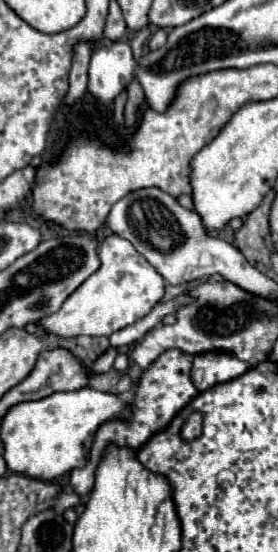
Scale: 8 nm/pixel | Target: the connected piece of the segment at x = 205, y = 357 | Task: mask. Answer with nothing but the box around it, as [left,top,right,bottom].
[193,352,247,392]

